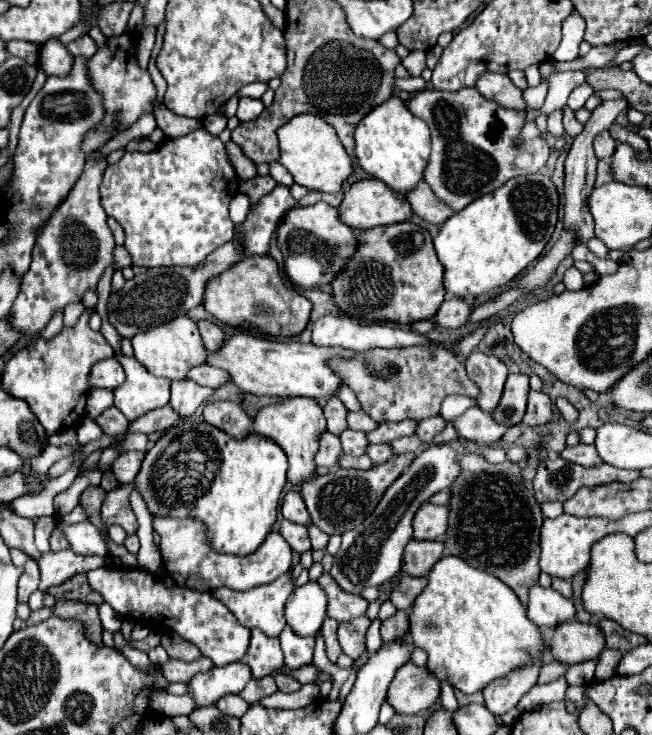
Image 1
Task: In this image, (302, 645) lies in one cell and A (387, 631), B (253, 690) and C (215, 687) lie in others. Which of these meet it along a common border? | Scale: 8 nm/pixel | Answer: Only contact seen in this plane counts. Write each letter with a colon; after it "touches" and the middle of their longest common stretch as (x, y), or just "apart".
A: apart
B: apart
C: apart

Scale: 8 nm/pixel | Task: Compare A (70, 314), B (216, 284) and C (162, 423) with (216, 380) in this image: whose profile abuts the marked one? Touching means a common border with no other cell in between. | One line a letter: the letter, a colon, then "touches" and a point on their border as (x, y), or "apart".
A: apart
B: apart
C: apart

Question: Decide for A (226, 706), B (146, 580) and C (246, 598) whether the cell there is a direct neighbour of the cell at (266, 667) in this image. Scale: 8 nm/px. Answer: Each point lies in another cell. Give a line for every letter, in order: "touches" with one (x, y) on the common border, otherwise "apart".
A: apart
B: touches (248, 645)
C: touches (264, 632)

